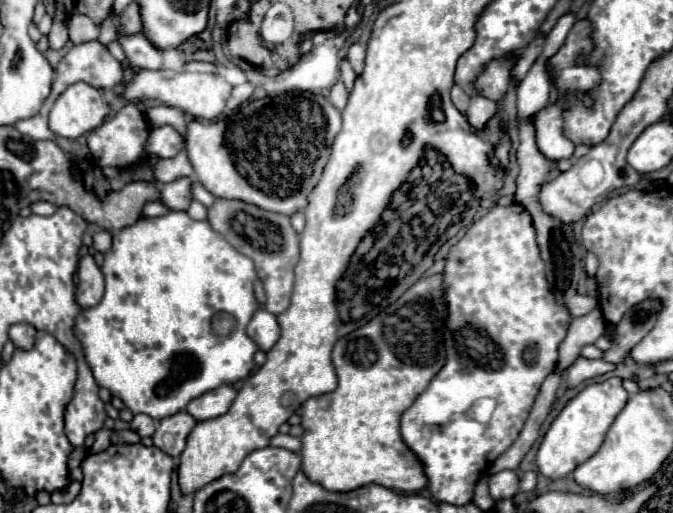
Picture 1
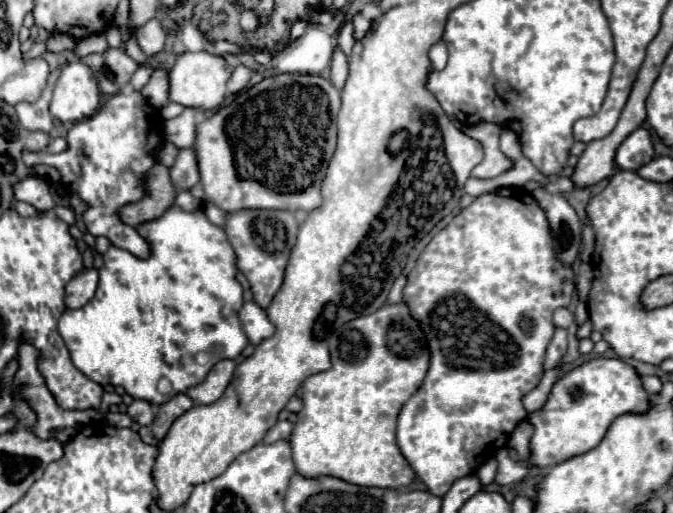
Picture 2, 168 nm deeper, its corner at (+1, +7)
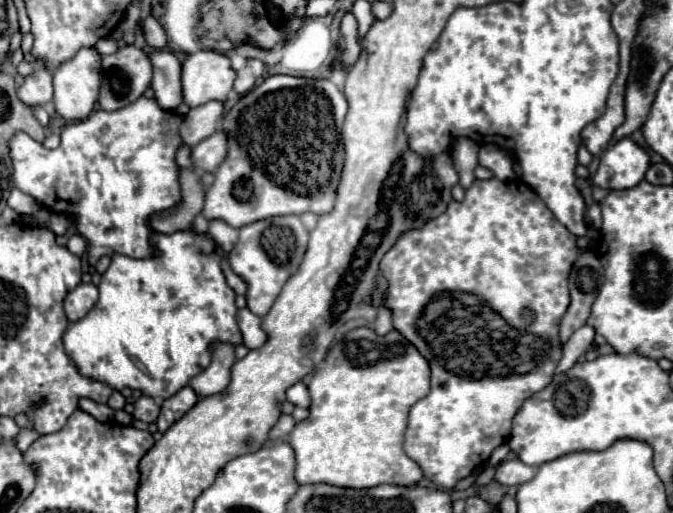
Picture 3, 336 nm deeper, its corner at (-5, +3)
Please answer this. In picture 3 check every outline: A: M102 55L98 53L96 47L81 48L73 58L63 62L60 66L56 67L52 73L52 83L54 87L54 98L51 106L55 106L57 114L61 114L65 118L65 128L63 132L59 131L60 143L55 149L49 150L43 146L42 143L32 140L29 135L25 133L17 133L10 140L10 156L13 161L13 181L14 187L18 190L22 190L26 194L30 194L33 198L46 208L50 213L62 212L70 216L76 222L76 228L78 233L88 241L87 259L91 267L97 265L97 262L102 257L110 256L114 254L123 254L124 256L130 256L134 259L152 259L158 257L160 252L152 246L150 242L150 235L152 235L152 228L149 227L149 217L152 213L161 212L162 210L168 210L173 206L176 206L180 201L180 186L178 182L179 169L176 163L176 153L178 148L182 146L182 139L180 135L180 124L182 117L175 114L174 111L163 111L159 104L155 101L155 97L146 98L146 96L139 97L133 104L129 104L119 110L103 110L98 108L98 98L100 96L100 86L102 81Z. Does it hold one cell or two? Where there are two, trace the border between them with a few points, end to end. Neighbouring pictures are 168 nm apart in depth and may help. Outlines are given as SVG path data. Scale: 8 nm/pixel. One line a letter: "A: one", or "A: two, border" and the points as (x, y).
A: two, border (97, 108), (84, 119), (67, 121), (65, 123)

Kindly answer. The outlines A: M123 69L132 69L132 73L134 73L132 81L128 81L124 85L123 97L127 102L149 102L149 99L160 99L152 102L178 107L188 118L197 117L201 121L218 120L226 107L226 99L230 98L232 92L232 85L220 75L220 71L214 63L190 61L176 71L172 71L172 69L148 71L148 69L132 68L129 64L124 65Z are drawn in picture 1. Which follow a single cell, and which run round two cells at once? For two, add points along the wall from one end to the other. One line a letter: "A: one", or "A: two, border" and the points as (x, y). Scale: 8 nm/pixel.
A: one

